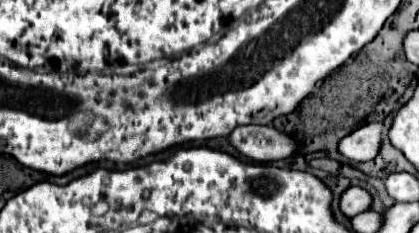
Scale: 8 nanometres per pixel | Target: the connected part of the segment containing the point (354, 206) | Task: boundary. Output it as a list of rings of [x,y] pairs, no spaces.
[[[349,187],[343,195],[341,195],[341,211],[347,215],[347,217],[355,217],[367,209],[371,209],[371,193],[365,191],[363,187]]]

